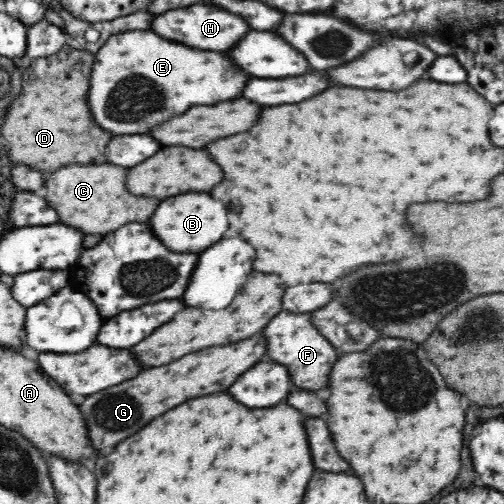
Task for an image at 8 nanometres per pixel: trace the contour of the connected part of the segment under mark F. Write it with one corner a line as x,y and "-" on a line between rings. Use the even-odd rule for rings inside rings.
280,312
272,322
264,328
264,336
268,340
268,356
274,362
280,362
288,366
288,372
292,376
292,382
298,388
306,390
322,390
328,386
330,370
338,358
336,348
320,333
312,324
310,314
292,314
292,312

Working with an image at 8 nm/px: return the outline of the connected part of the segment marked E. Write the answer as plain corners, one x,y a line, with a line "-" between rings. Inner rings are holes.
148,29
113,34
95,54
96,64
90,78
90,110
96,122
112,134
146,134
152,126
158,126
176,114
184,114
184,110
190,110
192,106
212,106
216,102
240,98
248,82
248,76
234,66
230,56
188,48

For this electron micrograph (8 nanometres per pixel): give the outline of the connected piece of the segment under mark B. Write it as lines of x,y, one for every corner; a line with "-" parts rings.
204,192
166,198
152,216
152,230
172,252
204,252
208,246
222,240
228,230
228,208

